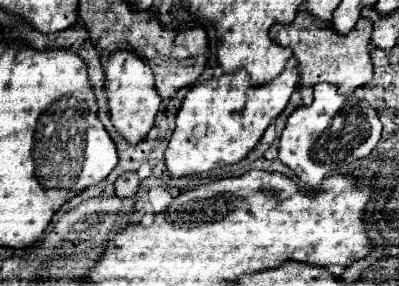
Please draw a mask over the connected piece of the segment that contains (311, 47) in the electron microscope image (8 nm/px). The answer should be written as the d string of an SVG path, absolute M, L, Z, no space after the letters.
M301 10L297 14L295 22L291 22L287 26L277 26L277 40L281 44L285 44L285 34L289 36L289 44L287 46L293 50L293 56L295 56L299 72L301 74L315 74L323 82L337 84L339 90L341 90L341 94L351 94L355 88L365 86L373 78L371 76L371 58L369 58L369 42L371 42L371 28L373 28L373 24L367 18L359 18L357 24L355 24L355 28L349 34L333 34L331 26L319 28L319 26L313 26L313 24L329 24L329 22L321 22L321 20L311 22L311 16Z

